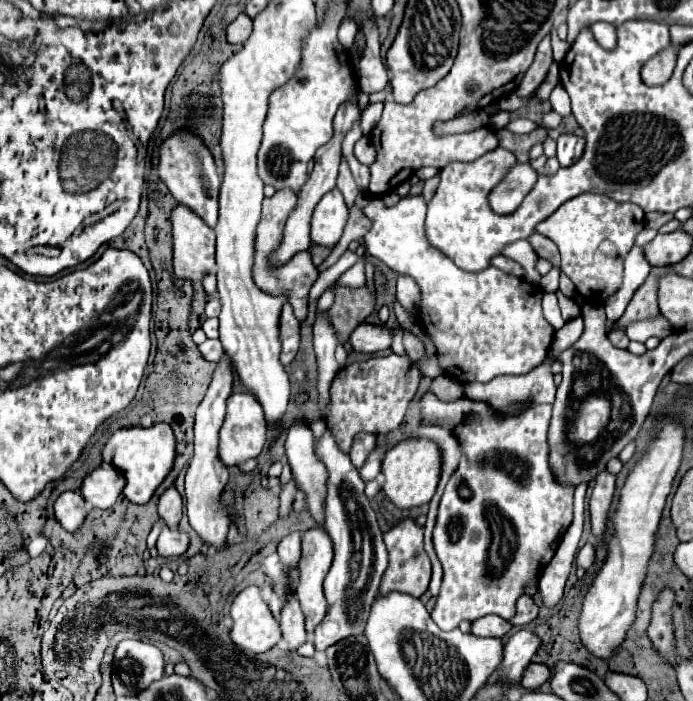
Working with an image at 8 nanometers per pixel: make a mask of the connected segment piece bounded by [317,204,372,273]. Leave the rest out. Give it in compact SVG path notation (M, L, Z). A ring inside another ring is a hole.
M352 204L352 206L350 206L350 220L348 220L348 224L346 224L346 230L344 230L340 242L336 244L336 248L334 248L332 253L317 267L318 272L321 273L332 266L332 264L348 250L348 244L350 244L352 240L362 238L370 228L372 228L372 220L368 220L368 218L366 218L358 208L354 208L354 204Z

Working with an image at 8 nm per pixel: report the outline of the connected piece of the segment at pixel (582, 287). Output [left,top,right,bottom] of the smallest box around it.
[536,194,644,304]

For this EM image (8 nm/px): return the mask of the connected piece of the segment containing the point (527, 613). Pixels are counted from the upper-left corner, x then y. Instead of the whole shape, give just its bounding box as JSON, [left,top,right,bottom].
[510,594,538,626]

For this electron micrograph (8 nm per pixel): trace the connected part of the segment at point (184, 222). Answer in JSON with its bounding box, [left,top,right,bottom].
[172,206,214,280]

